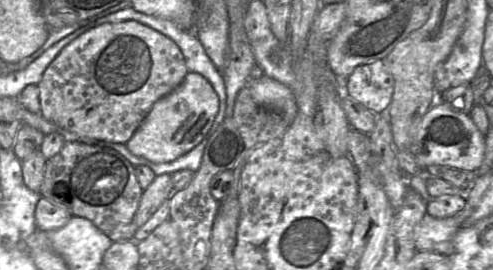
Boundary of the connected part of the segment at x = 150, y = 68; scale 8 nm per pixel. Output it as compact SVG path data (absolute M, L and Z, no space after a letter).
M133 20L92 27L65 46L38 83L40 113L60 128L126 144L153 104L175 90L187 74L179 47Z

